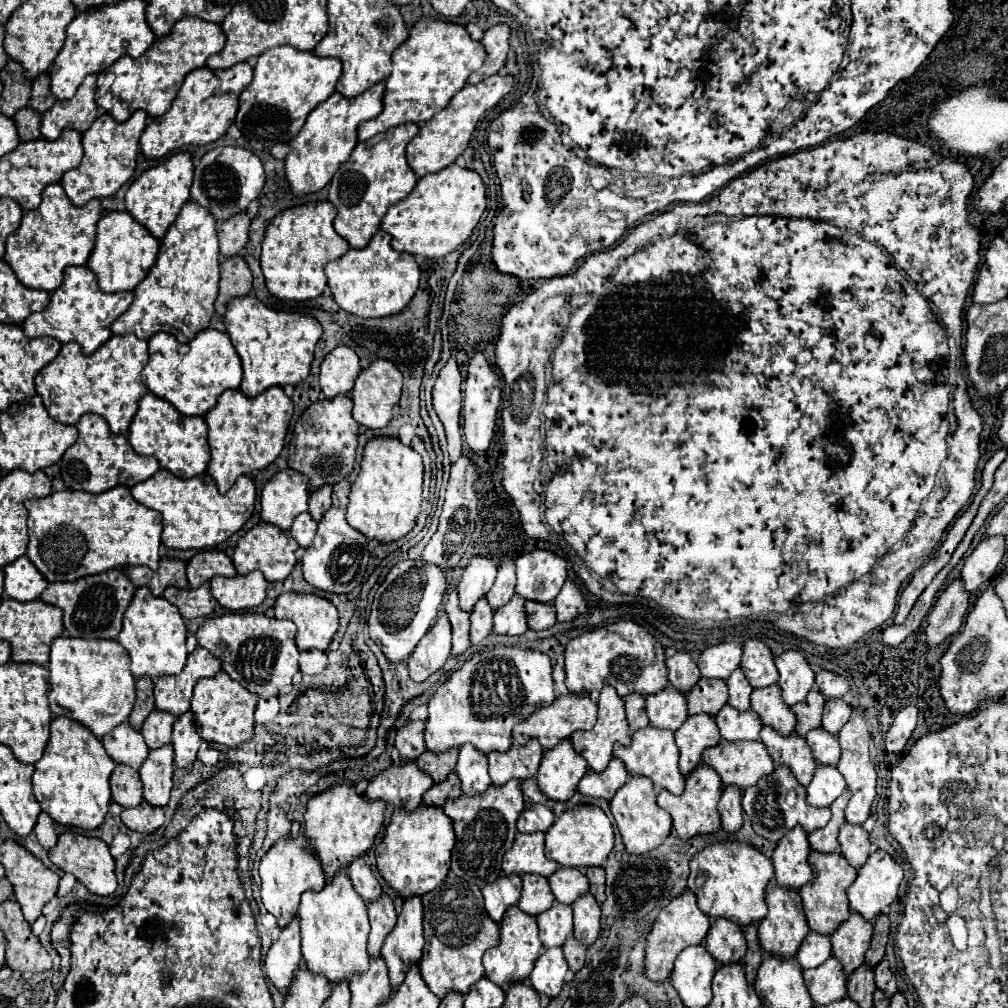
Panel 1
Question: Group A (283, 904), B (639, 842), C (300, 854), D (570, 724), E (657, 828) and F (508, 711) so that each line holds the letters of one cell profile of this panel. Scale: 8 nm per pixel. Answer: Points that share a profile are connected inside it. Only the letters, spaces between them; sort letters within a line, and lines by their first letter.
A C
B E
D
F

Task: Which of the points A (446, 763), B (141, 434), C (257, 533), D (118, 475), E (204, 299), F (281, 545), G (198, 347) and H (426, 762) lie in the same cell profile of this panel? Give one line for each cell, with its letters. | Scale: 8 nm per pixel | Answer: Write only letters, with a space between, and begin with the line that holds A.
A H
B
C F
D
E
G

